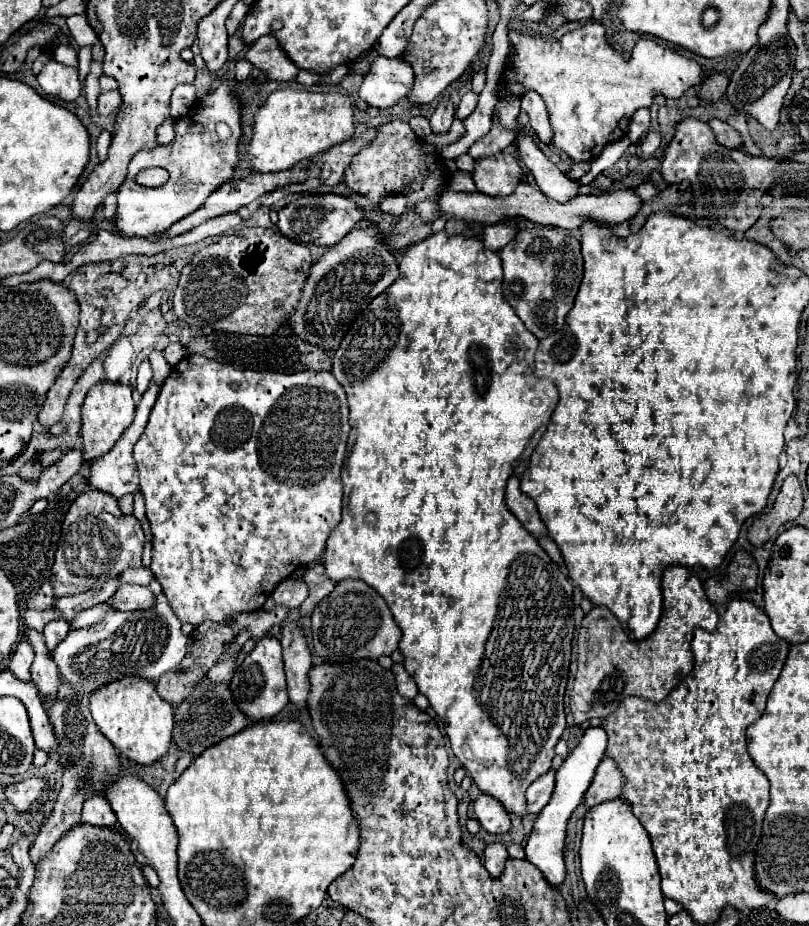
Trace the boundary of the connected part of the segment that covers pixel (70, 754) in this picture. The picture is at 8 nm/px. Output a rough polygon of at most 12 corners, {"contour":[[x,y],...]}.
{"contour":[[61,678],[47,700],[69,764],[53,814],[29,856],[35,866],[81,824],[83,802],[123,772],[91,718],[87,694]]}

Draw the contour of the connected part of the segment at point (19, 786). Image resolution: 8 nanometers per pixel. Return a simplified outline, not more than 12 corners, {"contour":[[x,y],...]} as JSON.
{"contour":[[39,776],[5,786],[5,798],[19,814],[41,802],[47,780]]}

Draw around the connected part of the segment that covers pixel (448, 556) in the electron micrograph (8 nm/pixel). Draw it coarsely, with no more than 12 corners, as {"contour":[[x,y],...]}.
{"contour":[[445,230],[333,356],[331,582],[481,792],[565,730],[573,586],[505,506],[559,400]]}

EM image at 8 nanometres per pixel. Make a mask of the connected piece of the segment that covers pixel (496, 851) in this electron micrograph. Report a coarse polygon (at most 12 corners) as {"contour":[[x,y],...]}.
{"contour":[[503,842],[485,848],[485,868],[497,878],[509,858]]}

